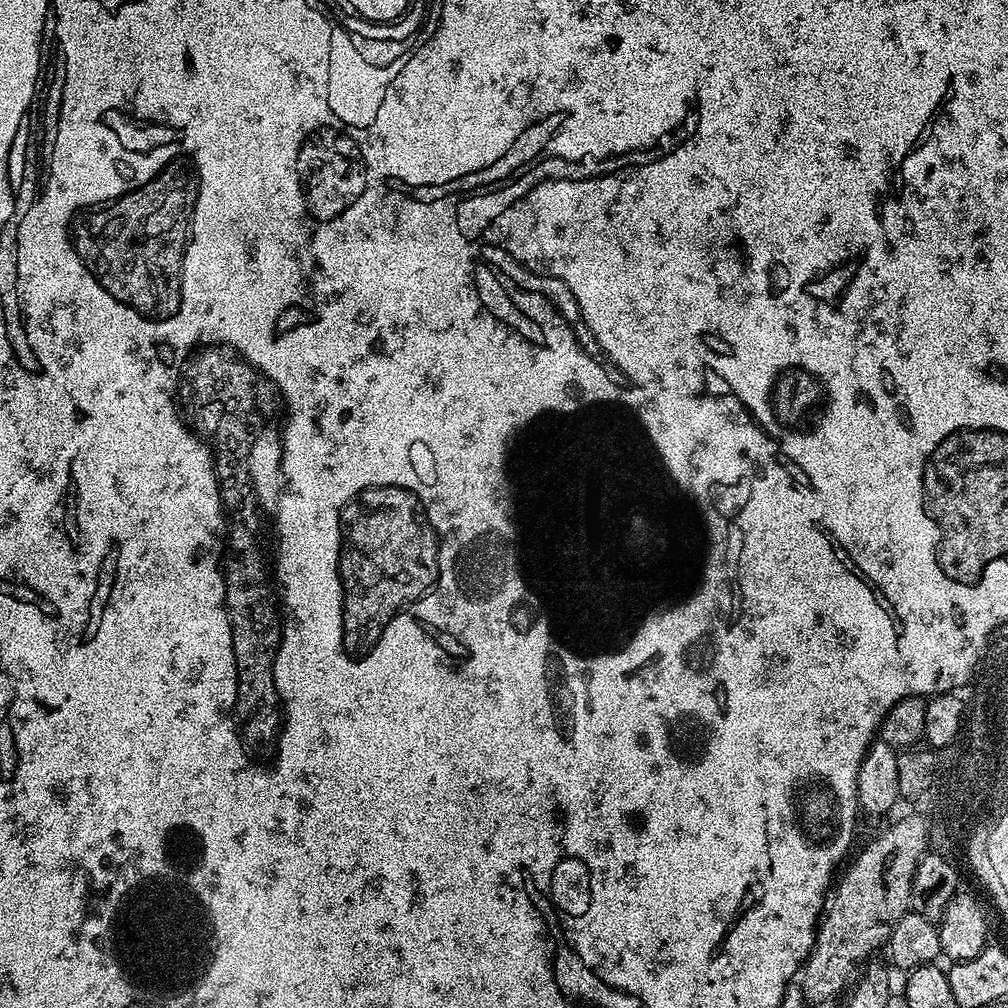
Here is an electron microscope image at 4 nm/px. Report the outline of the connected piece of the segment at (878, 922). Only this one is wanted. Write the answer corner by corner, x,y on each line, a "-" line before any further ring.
908,816
874,837
861,850
856,861
852,865
851,863
847,865
848,870
841,880
839,877
827,901
824,917
817,927
816,944
802,969
800,985
807,1005
813,1007
825,1000
839,997
839,992
843,993
857,975
856,964
862,963
867,956
874,955
879,948
881,951
887,945
892,927
896,925
898,918
902,918
905,912
909,911
908,899
912,875
920,859
929,851
929,825
929,821
924,821
920,816

